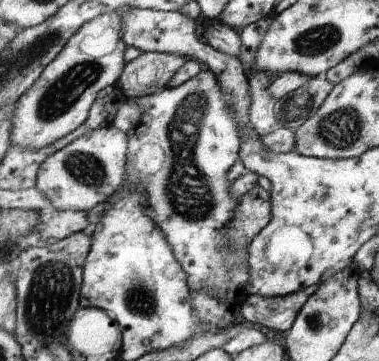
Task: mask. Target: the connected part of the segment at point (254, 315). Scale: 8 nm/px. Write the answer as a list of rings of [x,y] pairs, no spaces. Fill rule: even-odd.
[[[309,287],[286,296],[263,297],[250,294],[241,302],[241,313],[245,322],[250,325],[262,325],[265,330],[290,330],[301,309],[315,292]]]

